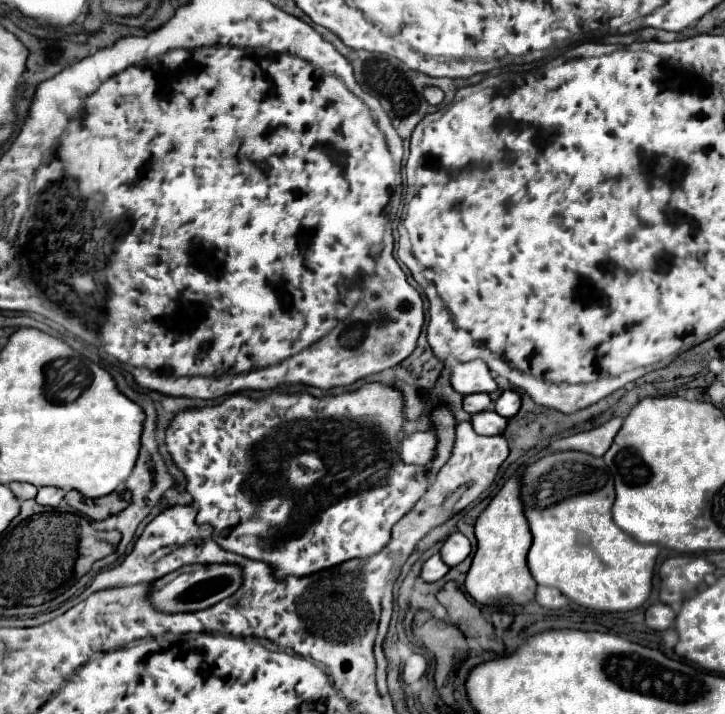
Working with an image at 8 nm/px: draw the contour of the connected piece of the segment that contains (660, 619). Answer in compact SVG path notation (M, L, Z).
M657 602L645 610L645 624L651 630L667 630L673 624L673 620L675 620L675 612L667 604Z

